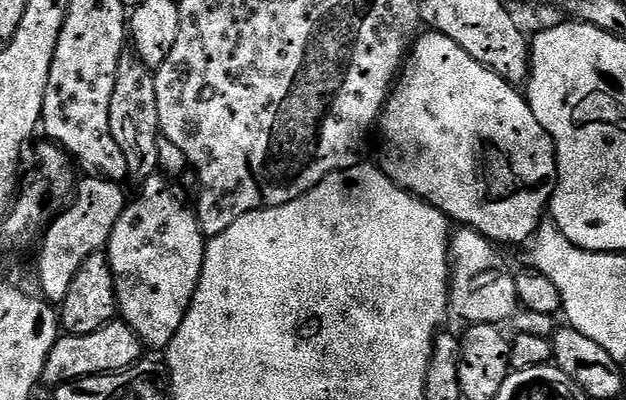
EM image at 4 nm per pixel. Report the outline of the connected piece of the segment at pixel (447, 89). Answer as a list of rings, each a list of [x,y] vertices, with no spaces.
[[[427,30],[414,40],[413,48],[390,92],[390,98],[386,100],[386,105],[382,108],[380,131],[381,127],[382,139],[386,144],[382,147],[380,166],[392,182],[417,195],[423,203],[435,207],[455,224],[471,227],[495,244],[529,244],[533,240],[544,219],[542,211],[544,215],[550,202],[552,181],[558,178],[558,156],[554,154],[554,143],[550,140],[550,135],[542,128],[540,121],[532,113],[525,94],[515,84],[506,83],[495,71],[489,71],[487,67],[480,65],[480,61],[472,61],[472,57],[468,57],[468,53],[464,53],[464,49],[456,45],[456,41],[444,37],[439,31]]]

